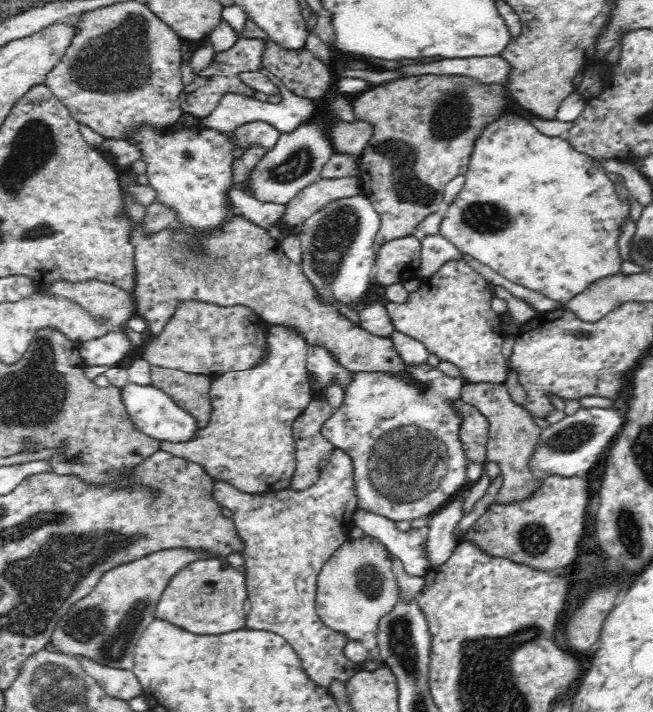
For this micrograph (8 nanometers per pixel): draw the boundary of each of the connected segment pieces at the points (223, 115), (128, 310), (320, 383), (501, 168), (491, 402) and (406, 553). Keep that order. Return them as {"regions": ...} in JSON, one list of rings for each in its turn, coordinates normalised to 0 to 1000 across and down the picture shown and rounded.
{"regions":[[[[407,96],[398,98],[401,104],[407,104],[410,110],[417,110],[426,121],[429,121],[429,129],[432,129],[432,143],[426,146],[413,146],[413,143],[398,143],[392,138],[383,138],[383,135],[371,135],[371,132],[346,132],[340,135],[334,152],[315,166],[315,177],[322,183],[331,183],[331,185],[340,185],[346,188],[349,199],[355,202],[355,219],[368,219],[371,216],[371,205],[368,205],[368,197],[364,197],[364,177],[371,174],[383,174],[383,171],[407,171],[407,174],[417,174],[423,183],[429,183],[432,188],[444,188],[450,185],[459,174],[472,174],[478,166],[484,166],[484,140],[478,138],[462,138],[462,135],[453,135],[444,124],[438,124],[420,104],[413,104]]],[[[83,396],[67,410],[107,419],[129,435],[153,447],[168,447],[175,463],[187,463],[193,449],[205,444],[205,421],[199,410],[162,396]]],[[[481,486],[469,503],[472,514],[472,539],[481,556],[499,553],[499,545],[521,542],[530,548],[536,539],[545,537],[545,525],[530,520],[499,486]]],[[[784,160],[744,177],[744,185],[729,197],[726,208],[735,213],[735,222],[720,230],[711,267],[683,289],[674,331],[778,393],[824,407],[861,430],[891,413],[907,396],[949,382],[953,362],[943,348],[943,334],[949,329],[946,317],[965,298],[962,281],[946,281],[940,258],[931,253],[931,242],[922,230],[879,211],[864,191],[830,191],[815,171]]],[[[711,539],[704,548],[704,562],[729,570],[750,593],[750,604],[747,604],[747,618],[744,618],[744,646],[747,649],[763,649],[766,652],[766,663],[772,666],[775,677],[772,685],[766,688],[760,705],[766,708],[781,708],[787,702],[799,702],[809,699],[830,677],[827,666],[818,666],[809,657],[809,643],[815,640],[815,635],[821,632],[821,621],[827,618],[827,601],[818,596],[818,590],[812,587],[812,581],[793,570],[787,570],[787,565],[778,556],[778,548],[772,545],[772,539]]],[[[551,713],[542,719],[542,739],[554,742],[557,750],[591,764],[591,770],[619,789],[619,798],[628,809],[652,809],[655,798],[662,795],[652,772],[658,739],[613,744],[594,736],[588,725]]]]}

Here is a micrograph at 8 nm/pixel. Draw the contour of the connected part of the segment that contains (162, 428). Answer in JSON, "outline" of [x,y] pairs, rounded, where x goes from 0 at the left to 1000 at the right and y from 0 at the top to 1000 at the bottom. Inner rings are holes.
{"outline":[[[193,539],[193,545],[184,548],[187,553],[187,567],[196,576],[196,584],[205,590],[205,598],[211,607],[236,615],[242,624],[248,621],[263,621],[263,624],[291,624],[297,615],[303,615],[303,590],[297,581],[288,581],[260,553],[239,542],[208,542],[208,539]]]}

